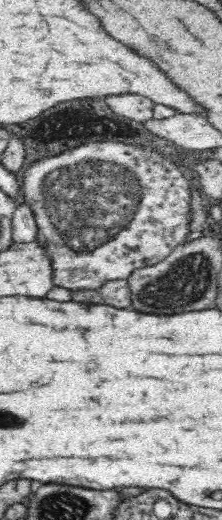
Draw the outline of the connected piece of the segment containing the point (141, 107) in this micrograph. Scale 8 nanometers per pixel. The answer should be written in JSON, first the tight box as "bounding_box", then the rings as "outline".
{"bounding_box":[105,93,155,123],"outline":[[[123,93],[105,96],[105,103],[125,118],[143,123],[153,120],[155,101],[140,94]]]}

